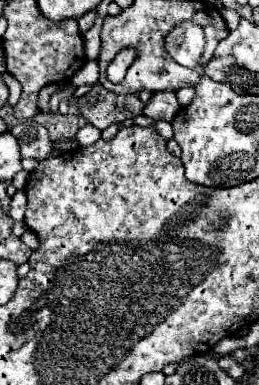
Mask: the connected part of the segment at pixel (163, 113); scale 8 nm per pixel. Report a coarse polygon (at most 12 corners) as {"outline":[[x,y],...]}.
{"outline":[[173,91],[153,93],[143,111],[153,121],[171,121],[179,103]]}

